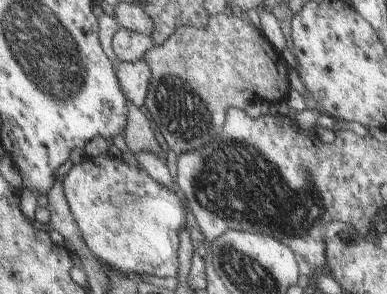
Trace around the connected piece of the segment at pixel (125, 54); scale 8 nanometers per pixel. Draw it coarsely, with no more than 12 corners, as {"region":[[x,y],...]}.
{"region":[[117,28],[111,47],[117,62],[143,59],[148,35]]}

